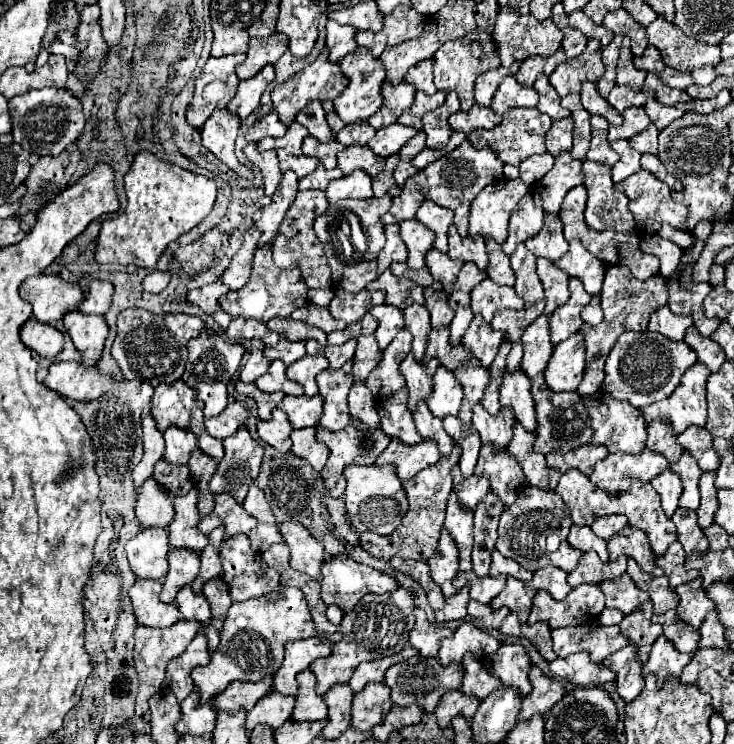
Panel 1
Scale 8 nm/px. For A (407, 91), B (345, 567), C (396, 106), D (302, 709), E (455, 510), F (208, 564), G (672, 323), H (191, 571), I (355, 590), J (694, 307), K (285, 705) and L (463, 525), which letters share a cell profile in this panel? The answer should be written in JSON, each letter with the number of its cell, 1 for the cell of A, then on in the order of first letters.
{"A":1,"B":2,"C":1,"D":3,"E":4,"F":5,"G":6,"H":7,"I":2,"J":8,"K":9,"L":4}

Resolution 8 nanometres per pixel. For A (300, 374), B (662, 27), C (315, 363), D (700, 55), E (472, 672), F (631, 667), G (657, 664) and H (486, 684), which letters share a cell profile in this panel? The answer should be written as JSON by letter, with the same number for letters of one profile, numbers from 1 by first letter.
{"A":1,"B":2,"C":1,"D":2,"E":3,"F":4,"G":5,"H":3}

